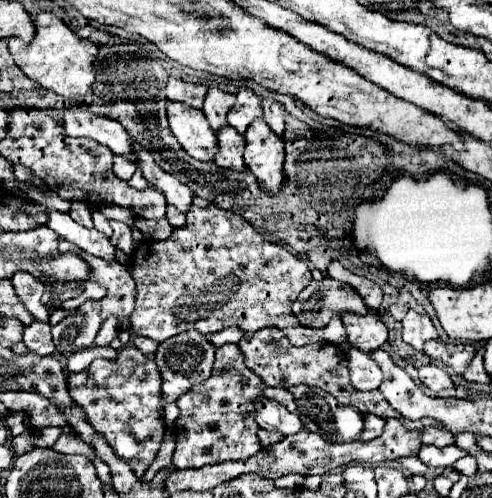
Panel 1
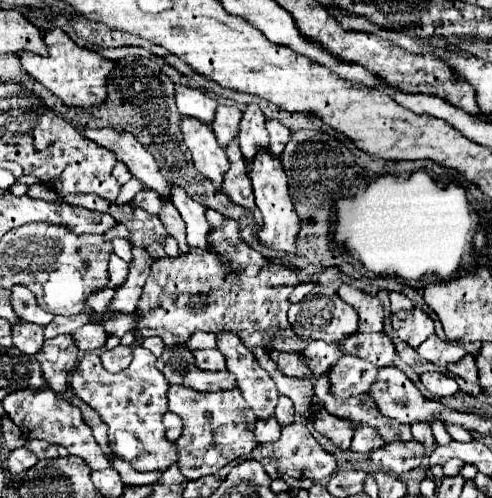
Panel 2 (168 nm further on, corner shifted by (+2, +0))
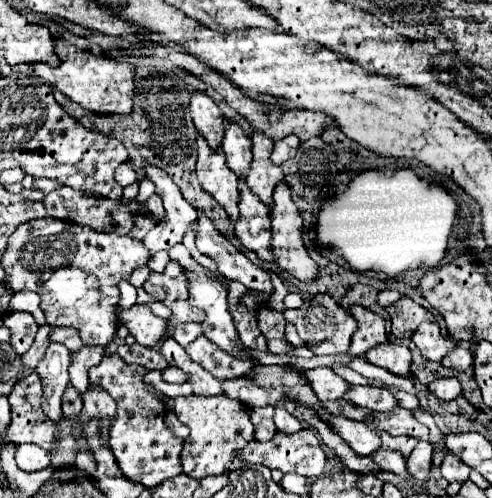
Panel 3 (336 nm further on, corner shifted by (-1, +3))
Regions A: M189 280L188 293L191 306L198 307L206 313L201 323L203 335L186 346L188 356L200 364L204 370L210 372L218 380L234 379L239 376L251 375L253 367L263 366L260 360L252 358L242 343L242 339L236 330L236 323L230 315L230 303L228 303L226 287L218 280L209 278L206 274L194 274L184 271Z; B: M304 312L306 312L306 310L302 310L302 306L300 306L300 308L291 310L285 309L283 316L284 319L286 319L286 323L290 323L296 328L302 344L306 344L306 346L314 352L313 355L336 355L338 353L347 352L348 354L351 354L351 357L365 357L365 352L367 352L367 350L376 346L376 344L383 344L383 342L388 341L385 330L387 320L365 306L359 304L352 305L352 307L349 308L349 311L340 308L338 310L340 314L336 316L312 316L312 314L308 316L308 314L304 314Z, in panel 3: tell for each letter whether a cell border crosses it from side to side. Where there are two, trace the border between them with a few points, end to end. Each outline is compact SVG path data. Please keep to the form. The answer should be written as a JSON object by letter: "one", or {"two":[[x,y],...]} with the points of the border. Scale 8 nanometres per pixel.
{"A":{"two":[[202,335],[228,354],[233,355],[237,359],[248,361],[253,366]]},"B":{"two":[[349,311],[356,321],[357,327],[350,338],[350,345],[347,351]]}}

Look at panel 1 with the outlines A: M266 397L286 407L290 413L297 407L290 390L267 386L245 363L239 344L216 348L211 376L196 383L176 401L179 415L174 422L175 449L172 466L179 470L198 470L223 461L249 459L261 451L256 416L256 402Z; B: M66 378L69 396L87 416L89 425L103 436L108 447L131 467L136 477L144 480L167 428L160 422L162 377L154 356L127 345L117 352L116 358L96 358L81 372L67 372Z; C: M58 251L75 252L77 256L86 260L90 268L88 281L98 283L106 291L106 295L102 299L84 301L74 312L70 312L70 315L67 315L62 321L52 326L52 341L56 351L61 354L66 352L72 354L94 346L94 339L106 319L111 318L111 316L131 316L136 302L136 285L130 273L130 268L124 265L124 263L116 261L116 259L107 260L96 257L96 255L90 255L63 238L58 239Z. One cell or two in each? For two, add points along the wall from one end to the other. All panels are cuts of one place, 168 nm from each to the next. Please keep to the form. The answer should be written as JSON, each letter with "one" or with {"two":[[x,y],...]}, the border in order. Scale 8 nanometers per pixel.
{"A":"one","B":"one","C":"one"}

